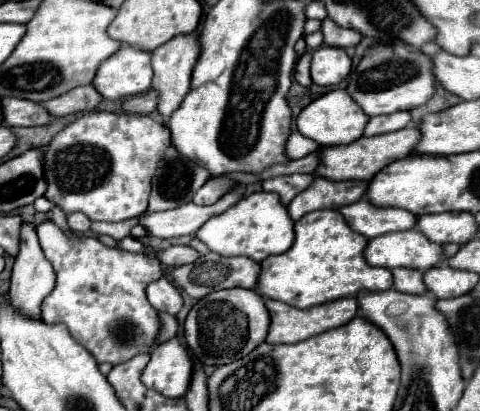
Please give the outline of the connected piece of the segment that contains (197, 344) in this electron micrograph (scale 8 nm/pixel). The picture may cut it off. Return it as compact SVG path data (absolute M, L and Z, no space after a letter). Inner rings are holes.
M230 288L216 290L216 294L210 294L192 306L184 322L184 340L198 362L204 366L222 366L250 354L258 344L266 340L268 328L270 314L264 306L264 298L254 290Z

